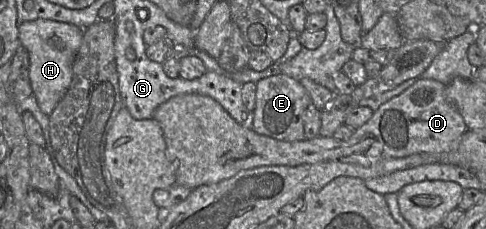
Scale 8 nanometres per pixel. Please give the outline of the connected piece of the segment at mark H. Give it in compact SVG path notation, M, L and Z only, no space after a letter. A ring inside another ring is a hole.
M36 19L18 24L20 47L29 55L28 75L41 111L49 116L67 92L73 73L73 63L82 42L84 29L78 26L49 20Z

